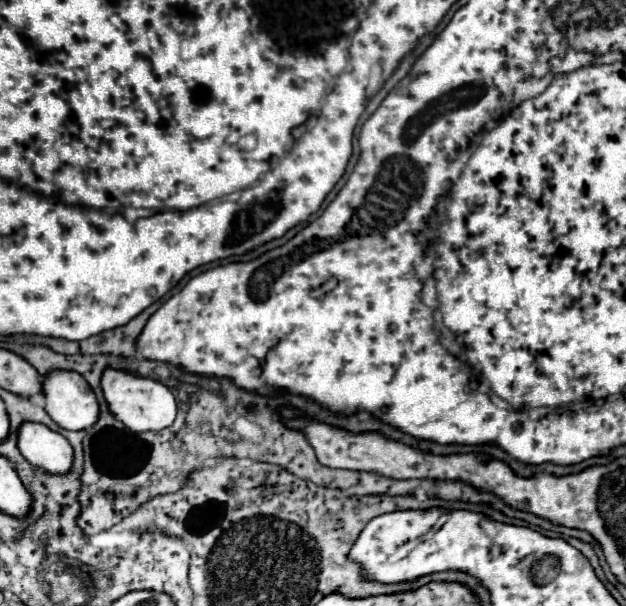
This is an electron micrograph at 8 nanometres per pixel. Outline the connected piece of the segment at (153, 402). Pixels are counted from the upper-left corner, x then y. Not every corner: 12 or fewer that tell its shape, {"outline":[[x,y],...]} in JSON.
{"outline":[[106,368],[100,386],[112,416],[132,432],[176,418],[158,380]]}

